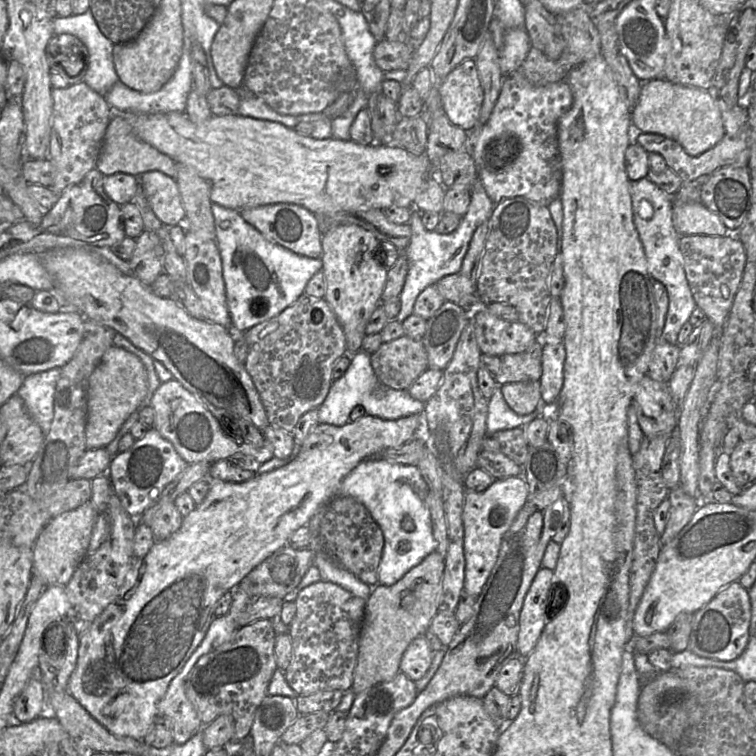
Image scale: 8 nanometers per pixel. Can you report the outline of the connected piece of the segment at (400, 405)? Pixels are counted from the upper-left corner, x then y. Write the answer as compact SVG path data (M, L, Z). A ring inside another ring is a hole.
M360 350L351 357L351 364L344 375L333 380L327 397L318 408L320 423L343 426L350 421L350 413L356 406L363 406L366 415L384 420L397 420L410 415L421 415L425 403L412 398L407 390L395 390L385 386L376 376L371 366L370 355Z

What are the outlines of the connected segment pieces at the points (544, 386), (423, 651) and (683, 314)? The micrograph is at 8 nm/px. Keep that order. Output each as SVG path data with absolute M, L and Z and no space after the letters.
M547 341L542 351L542 375L540 377L541 400L553 404L557 400L564 381L566 350L563 341Z
M424 636L413 639L400 661L400 672L404 673L410 680L416 682L428 671L434 651L431 650Z
M648 178L630 181L630 196L633 219L642 242L649 274L654 280L666 287L669 308L661 338L671 344L677 344L683 325L697 307L692 295L684 267L684 258L680 250L680 237L672 223L672 197L666 194Z

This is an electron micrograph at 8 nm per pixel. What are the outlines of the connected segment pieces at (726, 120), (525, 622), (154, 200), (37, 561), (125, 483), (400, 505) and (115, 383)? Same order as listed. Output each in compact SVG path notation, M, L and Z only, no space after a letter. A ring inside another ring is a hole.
M716 98L716 104L723 119L724 136L718 144L698 156L689 155L678 142L659 134L635 133L633 141L641 145L648 153L660 154L665 159L668 168L681 178L683 184L695 181L701 176L710 176L724 166L748 167L750 130L746 108L743 104L730 106L722 98Z
M541 567L536 573L531 586L526 593L519 617L519 633L517 640L517 655L526 658L536 646L546 623L558 612L550 615L547 610L548 591L552 583L553 571Z
M147 171L139 177L139 184L156 217L166 226L184 225L185 210L177 183L160 171Z
M90 500L51 520L39 534L32 548L32 575L39 577L46 586L66 586L87 556L92 529L98 515Z
M152 427L143 438L136 440L130 449L117 453L106 473L122 506L136 520L157 501L165 487L187 466L173 445Z
M378 457L363 460L339 485L333 497L353 497L360 501L383 532L384 548L378 569L378 584L395 584L436 550L437 542L432 532L428 505L429 492L429 486L416 465L403 465ZM404 516L413 520L413 531L402 528Z
M115 345L108 348L88 382L85 427L87 450L105 448L146 397L147 391L148 375L141 360L135 354Z

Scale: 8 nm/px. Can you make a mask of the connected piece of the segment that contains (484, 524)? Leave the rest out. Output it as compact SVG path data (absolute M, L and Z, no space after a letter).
M523 476L494 480L482 492L465 491L462 522L464 528L464 590L478 597L493 569L503 535L527 501L528 489Z

